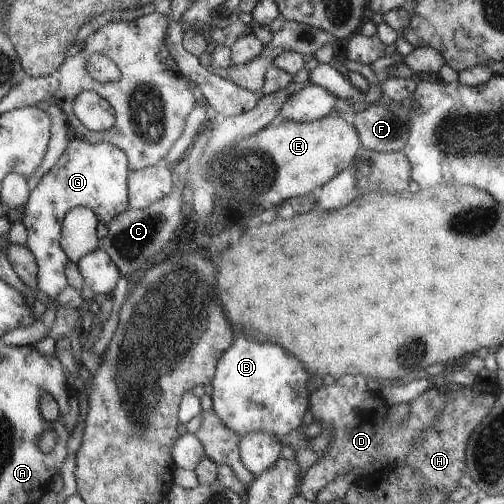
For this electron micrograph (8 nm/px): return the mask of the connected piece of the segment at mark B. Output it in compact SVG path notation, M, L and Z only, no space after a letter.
M239 330L215 364L209 382L213 389L211 411L239 438L254 431L266 431L280 438L297 429L308 410L309 378L301 362L279 344L255 342Z

